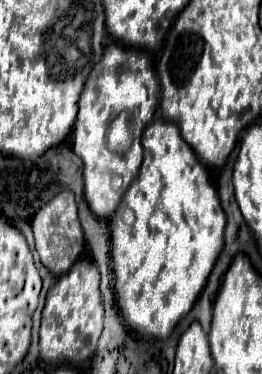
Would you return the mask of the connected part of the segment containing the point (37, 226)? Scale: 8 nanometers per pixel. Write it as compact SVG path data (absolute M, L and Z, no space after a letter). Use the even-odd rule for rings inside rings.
M63 191L55 195L51 201L47 201L31 219L33 233L35 233L35 249L39 253L41 263L53 273L53 275L63 275L69 271L69 267L79 259L83 251L83 229L79 225L77 217L77 205L75 205L75 195L71 191Z

